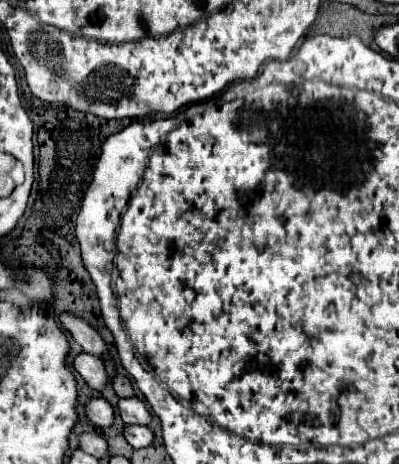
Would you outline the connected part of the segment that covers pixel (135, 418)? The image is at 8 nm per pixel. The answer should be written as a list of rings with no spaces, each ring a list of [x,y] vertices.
[[[119,398],[117,402],[119,406],[119,416],[123,418],[125,424],[143,424],[147,426],[151,422],[151,414],[145,406],[145,402],[141,402],[139,398]]]

